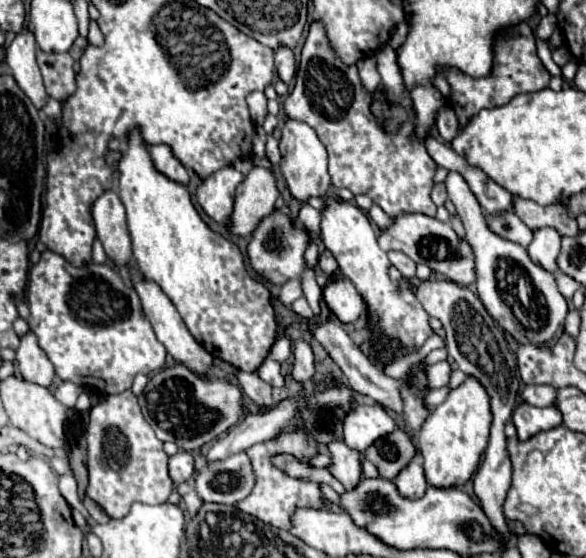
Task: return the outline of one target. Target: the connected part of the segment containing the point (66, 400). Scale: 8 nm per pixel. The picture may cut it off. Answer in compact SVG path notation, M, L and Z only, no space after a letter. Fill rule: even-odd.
M62 382L62 384L54 390L54 398L56 398L58 402L62 402L64 406L74 408L74 404L76 404L80 392L82 392L82 386L72 384L72 382Z

